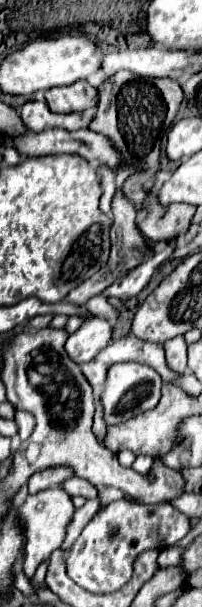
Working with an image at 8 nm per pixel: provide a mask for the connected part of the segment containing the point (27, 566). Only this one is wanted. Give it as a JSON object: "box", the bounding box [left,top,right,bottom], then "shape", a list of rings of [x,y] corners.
{"box":[17,487,75,577],"shape":[[[51,487],[35,495],[27,495],[25,503],[17,509],[17,519],[25,523],[25,555],[23,555],[22,569],[27,577],[33,577],[35,569],[43,561],[47,561],[55,549],[59,549],[65,537],[65,527],[71,521],[73,511],[75,507],[71,503],[71,497],[61,487]]]}

